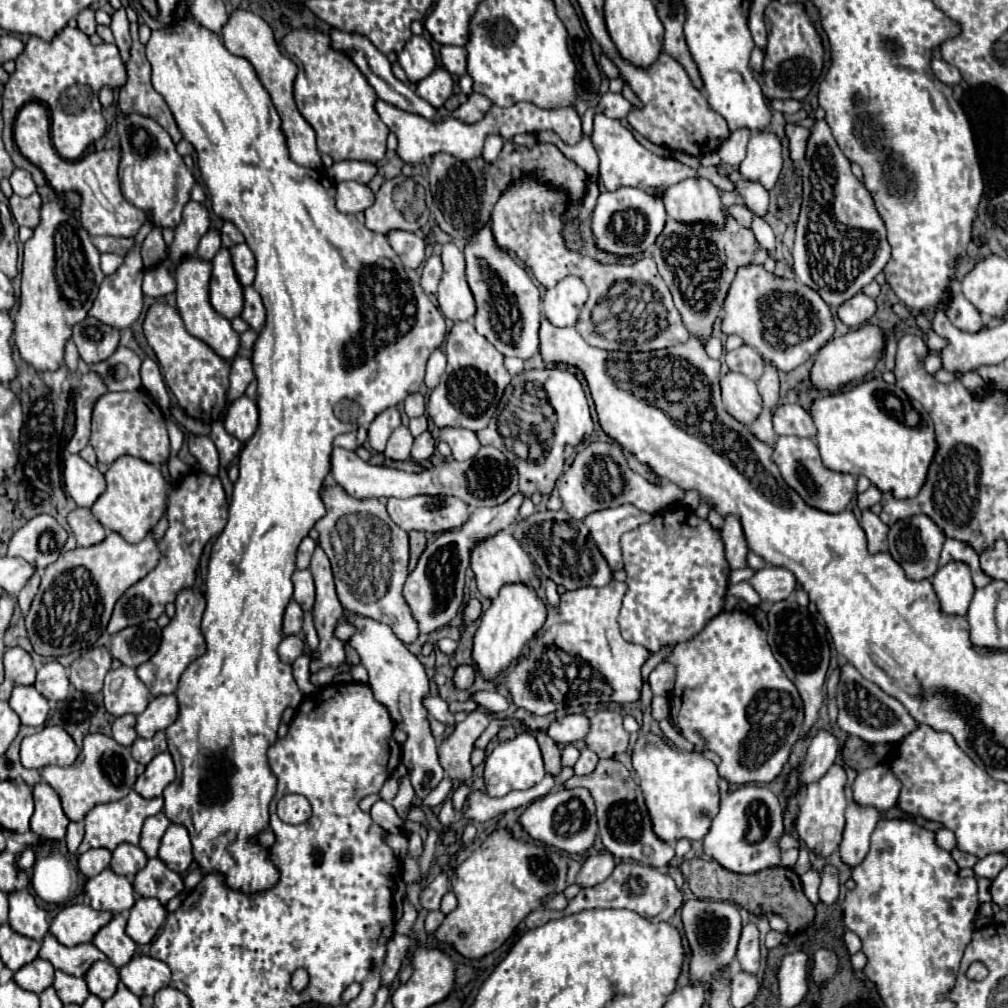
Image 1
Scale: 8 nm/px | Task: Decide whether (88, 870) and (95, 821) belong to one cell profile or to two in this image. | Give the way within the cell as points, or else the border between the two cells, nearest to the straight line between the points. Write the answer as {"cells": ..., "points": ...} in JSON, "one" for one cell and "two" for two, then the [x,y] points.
{"cells":"two","points":[[78,854],[83,854],[88,850],[96,848],[106,848],[106,850],[112,851]]}

